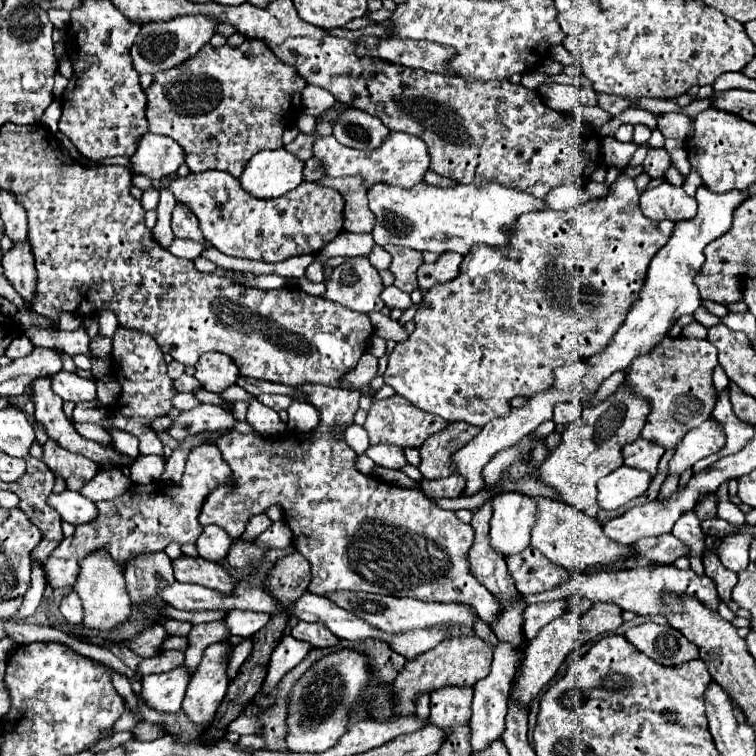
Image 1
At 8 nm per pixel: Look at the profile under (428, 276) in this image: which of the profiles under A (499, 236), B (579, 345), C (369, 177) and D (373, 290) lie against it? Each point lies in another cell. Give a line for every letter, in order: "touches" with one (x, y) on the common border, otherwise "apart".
A: touches (454, 252)
B: touches (449, 280)
C: apart
D: apart

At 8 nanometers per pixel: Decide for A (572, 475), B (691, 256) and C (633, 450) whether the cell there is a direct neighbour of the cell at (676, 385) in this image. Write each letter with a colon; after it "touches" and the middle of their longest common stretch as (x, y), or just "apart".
A: touches (644, 398)
B: touches (648, 353)
C: touches (653, 442)

